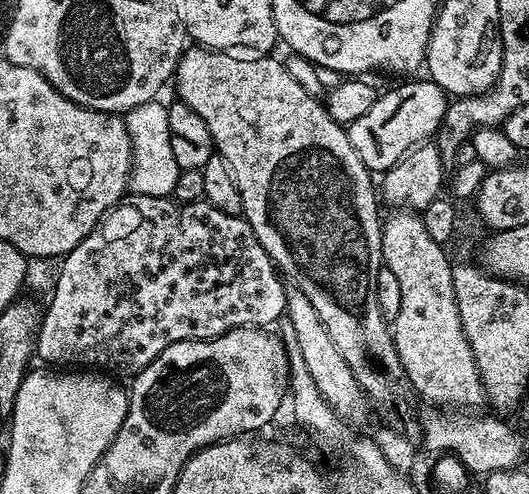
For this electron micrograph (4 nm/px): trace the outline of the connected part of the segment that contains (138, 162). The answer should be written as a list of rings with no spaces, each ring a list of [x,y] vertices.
[[[160,100],[138,104],[138,108],[127,111],[123,119],[130,132],[132,145],[132,171],[128,177],[131,193],[159,198],[171,196],[174,192],[174,184],[178,184],[181,169],[178,160],[174,160],[174,152],[170,145],[167,105],[163,101],[160,103]]]

